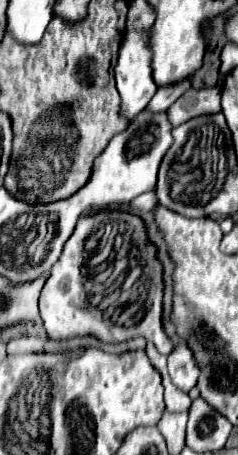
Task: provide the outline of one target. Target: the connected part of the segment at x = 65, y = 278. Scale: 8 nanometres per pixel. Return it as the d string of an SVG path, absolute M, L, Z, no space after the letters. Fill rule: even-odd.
M105 211L105 213L97 213L93 217L81 217L81 221L77 223L77 237L69 237L69 241L63 247L63 253L59 257L59 261L53 265L51 275L41 291L41 317L45 321L45 331L49 335L51 341L65 341L71 337L81 337L81 335L95 335L99 341L105 343L115 343L115 341L129 341L133 337L141 337L143 335L143 327L141 321L145 313L141 313L141 317L137 317L137 301L129 301L129 297L115 301L115 309L113 311L105 311L101 313L101 309L89 309L85 305L85 277L83 277L83 247L85 247L85 233L93 233L97 229L101 229L105 223L117 223L117 211ZM95 221L95 223L91 223ZM51 323L59 323L61 327L49 327Z

